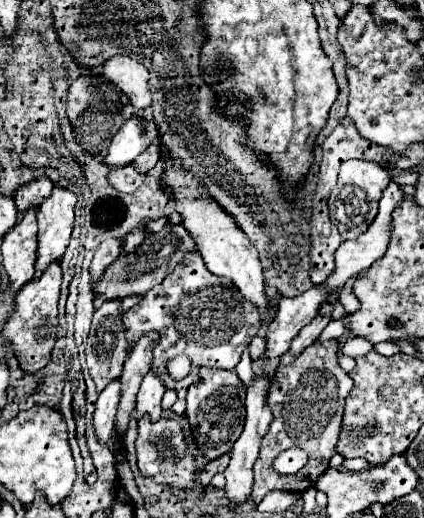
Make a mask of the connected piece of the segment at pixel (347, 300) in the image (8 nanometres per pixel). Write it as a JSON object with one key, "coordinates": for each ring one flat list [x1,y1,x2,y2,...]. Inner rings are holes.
{"coordinates":[[352,276,350,281,344,283,344,287,342,287,342,291,340,291,340,303,344,305,346,313,354,313,354,311,358,309,358,297,356,297,354,291,352,291,355,280,355,276]]}

